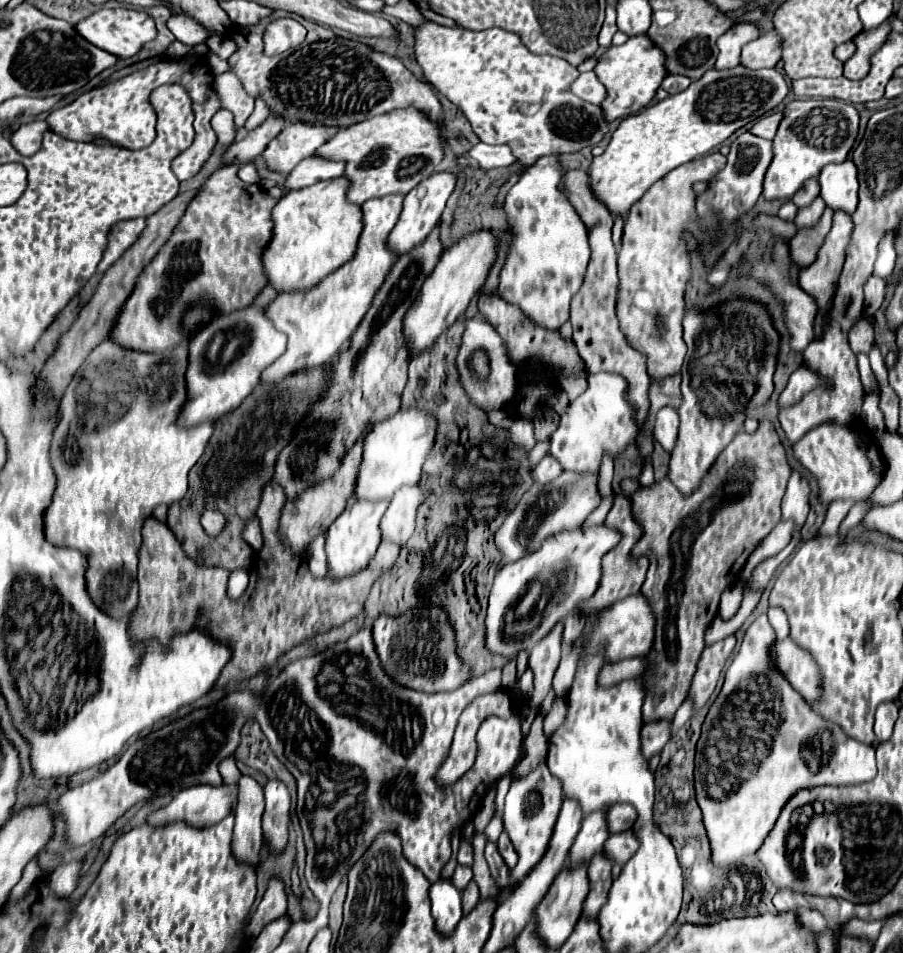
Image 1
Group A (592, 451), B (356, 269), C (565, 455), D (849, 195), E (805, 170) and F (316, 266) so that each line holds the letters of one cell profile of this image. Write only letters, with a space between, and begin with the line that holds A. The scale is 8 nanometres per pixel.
A C
B
D
E
F

